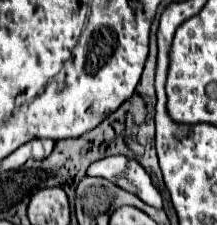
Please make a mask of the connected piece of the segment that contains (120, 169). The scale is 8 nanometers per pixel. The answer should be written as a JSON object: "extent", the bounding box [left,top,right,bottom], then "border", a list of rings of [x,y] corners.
{"extent":[87,156,161,208],"border":[[[127,156],[101,158],[87,168],[87,176],[99,176],[99,178],[111,180],[119,188],[139,196],[145,204],[153,208],[161,208],[161,194],[153,186],[151,176],[137,160],[131,160]]]}

